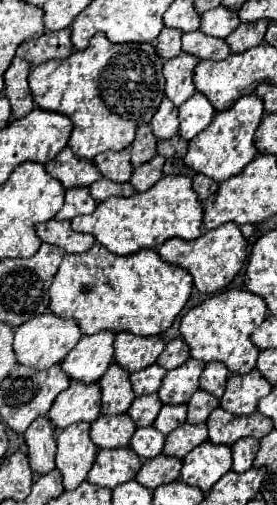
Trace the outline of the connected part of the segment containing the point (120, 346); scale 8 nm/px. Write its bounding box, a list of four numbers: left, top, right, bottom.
[113,333,165,373]

